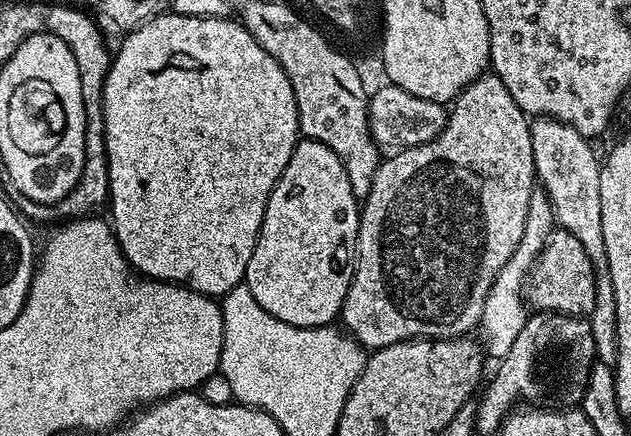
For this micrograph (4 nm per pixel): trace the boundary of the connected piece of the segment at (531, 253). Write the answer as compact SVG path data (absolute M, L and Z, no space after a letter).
M543 190L535 191L531 196L525 234L521 236L521 242L513 258L509 258L509 262L505 262L505 266L497 274L495 285L492 286L491 293L487 295L487 312L495 315L495 341L491 344L491 352L495 358L505 357L509 354L509 350L513 350L513 344L517 342L517 334L521 334L521 326L525 326L529 308L525 303L523 291L531 275L531 269L534 268L556 224L550 199Z

